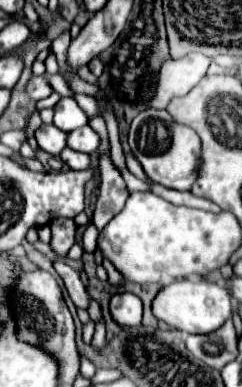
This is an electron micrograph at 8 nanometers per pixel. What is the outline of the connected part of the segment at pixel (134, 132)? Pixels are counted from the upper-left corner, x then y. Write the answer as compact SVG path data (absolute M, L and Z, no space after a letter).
M144 109L140 111L128 131L128 143L134 153L134 157L142 163L146 175L168 187L178 191L190 191L192 185L198 179L198 167L202 165L202 149L200 149L200 137L192 127L174 121L174 117L168 111L160 109Z

